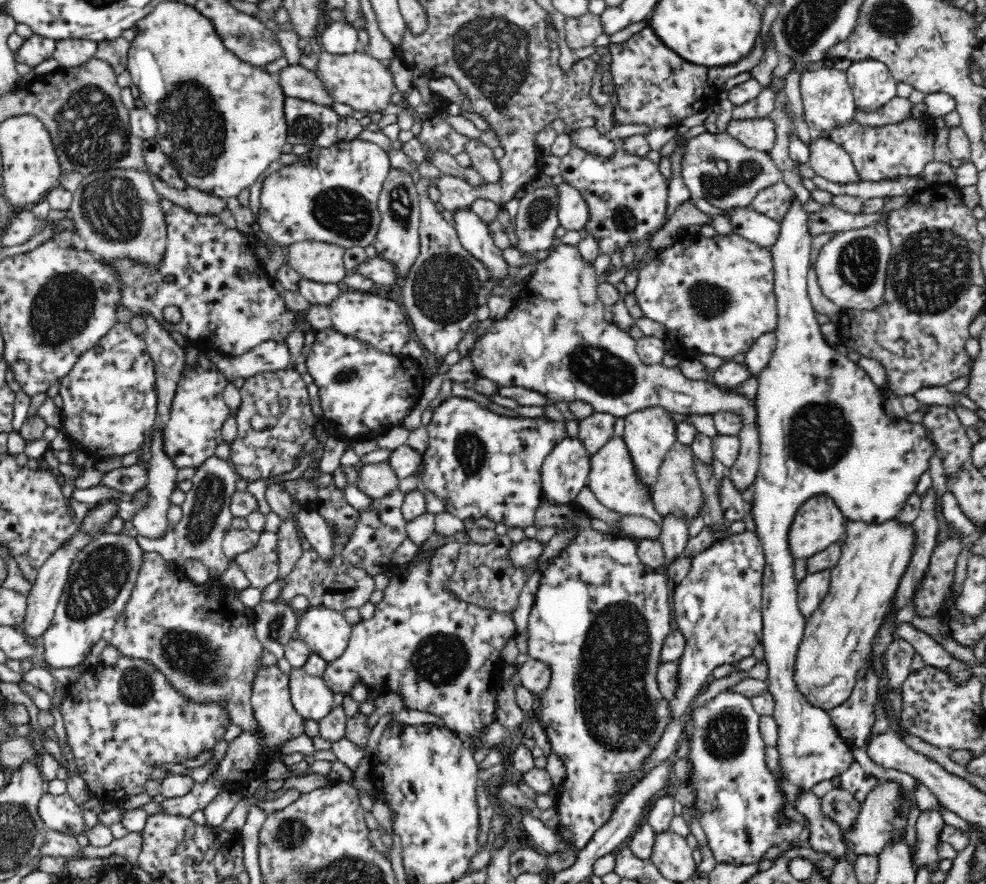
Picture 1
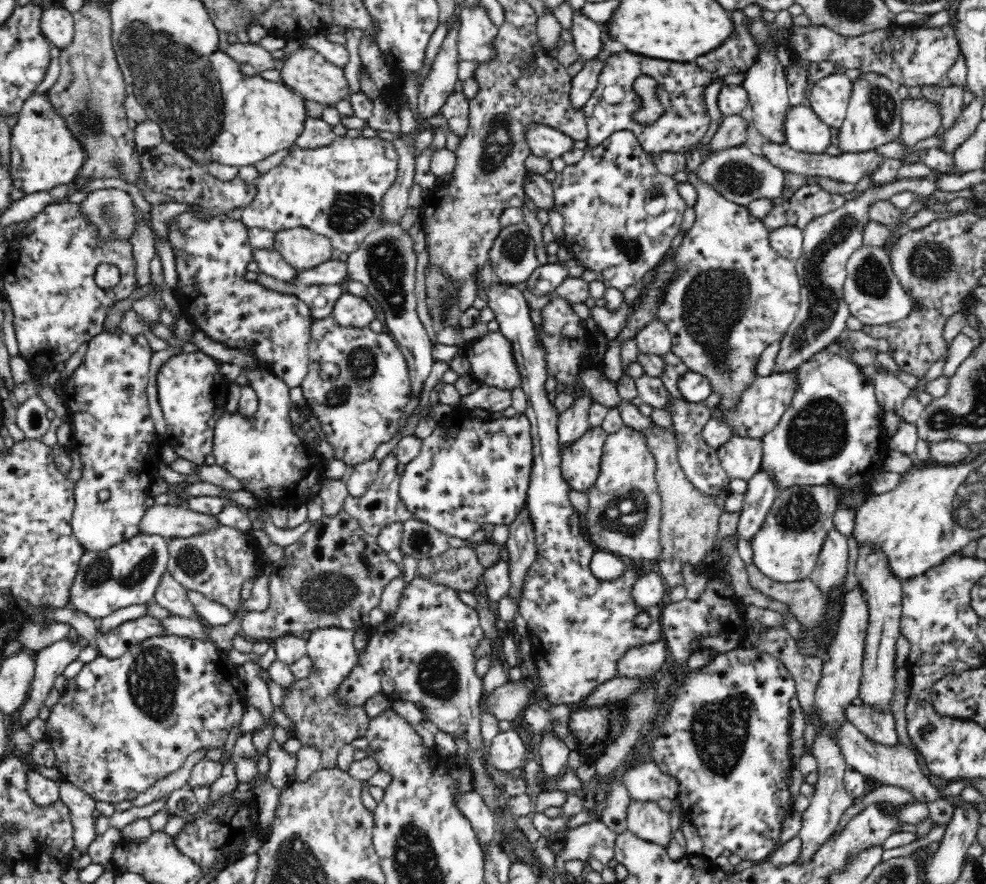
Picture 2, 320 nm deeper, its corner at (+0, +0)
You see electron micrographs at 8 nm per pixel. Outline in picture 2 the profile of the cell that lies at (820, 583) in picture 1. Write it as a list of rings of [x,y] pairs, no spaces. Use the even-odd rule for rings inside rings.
[[[832,526],[826,534],[817,566],[809,576],[824,594],[844,582],[848,572],[848,549],[847,536]]]

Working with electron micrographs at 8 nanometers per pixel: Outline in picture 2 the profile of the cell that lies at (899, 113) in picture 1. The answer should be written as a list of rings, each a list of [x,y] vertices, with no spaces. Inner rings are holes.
[[[925,97],[902,100],[901,117],[903,125],[900,138],[907,146],[934,136],[943,121],[940,103],[934,103]]]

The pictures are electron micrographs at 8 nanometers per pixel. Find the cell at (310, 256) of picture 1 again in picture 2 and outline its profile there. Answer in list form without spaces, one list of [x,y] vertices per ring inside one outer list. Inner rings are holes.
[[[304,226],[274,232],[274,248],[297,270],[308,270],[330,260],[333,249],[328,237]]]

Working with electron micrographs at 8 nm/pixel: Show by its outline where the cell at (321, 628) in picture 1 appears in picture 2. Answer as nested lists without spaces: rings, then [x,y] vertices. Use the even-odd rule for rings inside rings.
[[[336,627],[313,630],[307,641],[312,672],[306,678],[297,679],[292,687],[284,689],[280,708],[290,720],[289,732],[301,742],[302,747],[314,747],[320,751],[322,769],[338,767],[336,757],[342,746],[356,738],[364,738],[371,719],[364,706],[349,704],[340,697],[340,686],[344,686],[346,677],[359,663],[354,635],[350,630]]]

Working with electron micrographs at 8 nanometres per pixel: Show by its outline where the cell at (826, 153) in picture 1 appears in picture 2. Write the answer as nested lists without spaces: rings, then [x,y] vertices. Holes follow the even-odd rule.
[[[808,103],[798,106],[789,104],[782,126],[782,137],[784,137],[784,142],[794,150],[810,154],[824,153],[824,149],[830,146],[830,140],[832,140],[830,127],[820,120],[820,117],[811,109]]]

